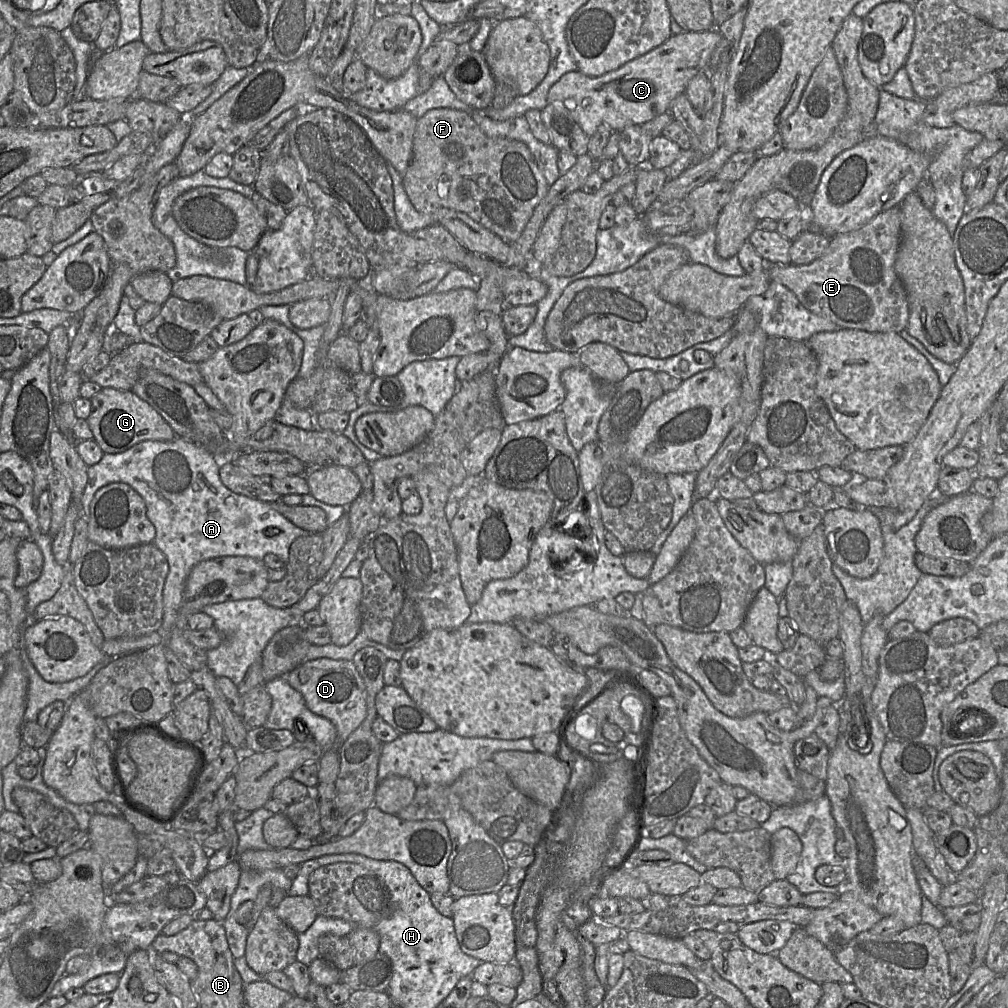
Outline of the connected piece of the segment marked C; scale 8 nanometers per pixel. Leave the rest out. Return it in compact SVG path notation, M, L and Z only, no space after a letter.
M714 27L703 32L684 31L672 35L646 54L602 76L590 77L578 70L568 72L550 88L548 103L561 103L589 137L600 125L607 125L613 131L619 131L629 125L642 125L669 111L671 102L679 94L685 93L688 82L700 71L708 68L711 54L721 41L721 37L722 34Z

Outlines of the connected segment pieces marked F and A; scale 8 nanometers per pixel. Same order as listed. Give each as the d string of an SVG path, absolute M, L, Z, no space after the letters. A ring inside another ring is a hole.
M449 108L431 109L418 118L413 136L413 157L406 172L402 175L402 183L410 202L420 213L433 217L434 213L440 208L449 208L462 212L501 237L507 243L512 243L520 237L535 207L546 196L550 187L524 142L507 138L489 137L481 130L470 112Z
M176 437L175 439L171 441L146 440L146 441L139 442L138 444L132 446L131 448L127 449L124 452L114 453L114 454L104 453L101 460L97 464L89 466L87 470L88 481L87 481L84 494L82 497L82 501L81 501L82 515L80 517L88 518L89 505L95 493L100 488L111 483L120 482L120 483L128 484L145 501L147 517L156 529L156 536L153 541L153 544L164 553L164 555L167 557L168 565L169 565L169 571L164 583L164 588L162 593L163 621L162 621L162 625L160 629L158 630L158 633L163 636L163 641L176 623L187 578L191 570L193 569L193 567L196 566L198 563L205 560L218 558L218 557L229 557L229 556L245 556L245 557L251 557L251 558L263 561L263 558L265 557L265 555L269 553L277 555L284 563L287 563L287 561L289 560L289 548L291 544L293 543L293 541L300 536L306 536L311 533L309 531L306 531L294 525L290 520L288 520L278 511L273 509L270 503L259 501L244 495L240 495L229 490L222 483L220 479L220 476L219 476L220 465L221 465L221 460L219 460L212 453L210 453L205 447L197 445L183 438Z

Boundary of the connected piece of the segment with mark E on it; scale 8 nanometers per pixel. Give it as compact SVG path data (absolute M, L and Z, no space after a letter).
M897 205L859 229L834 236L826 251L807 265L767 264L771 281L783 284L807 310L840 328L899 334L909 320L908 296L894 267L901 222L901 206Z

